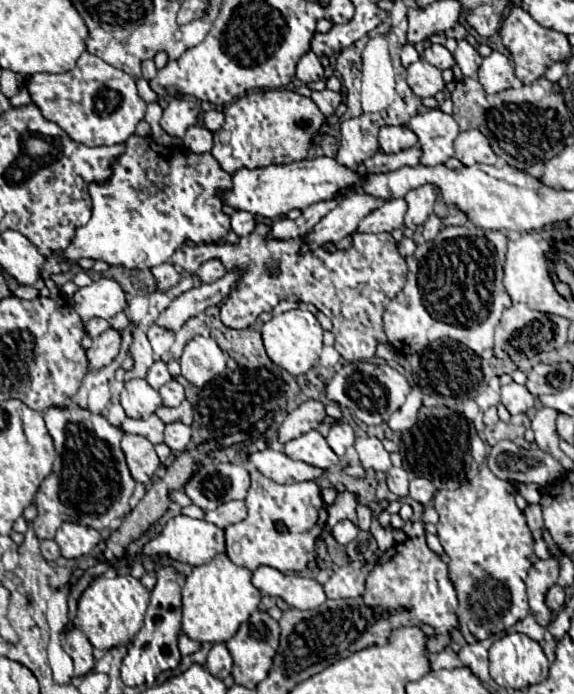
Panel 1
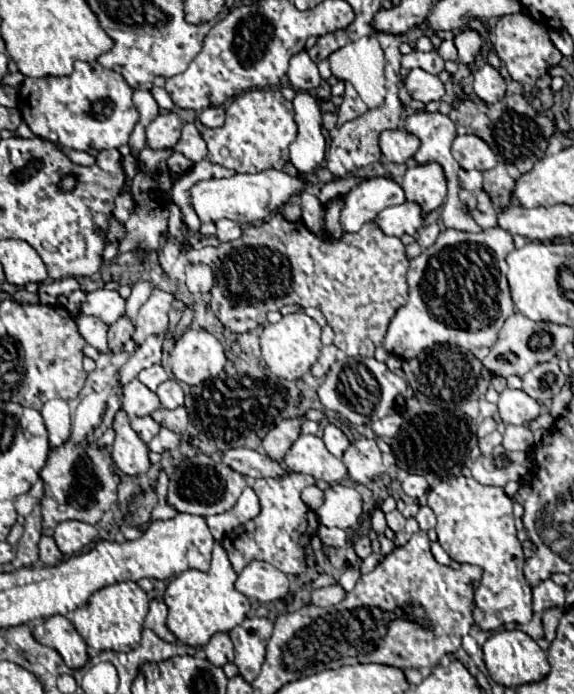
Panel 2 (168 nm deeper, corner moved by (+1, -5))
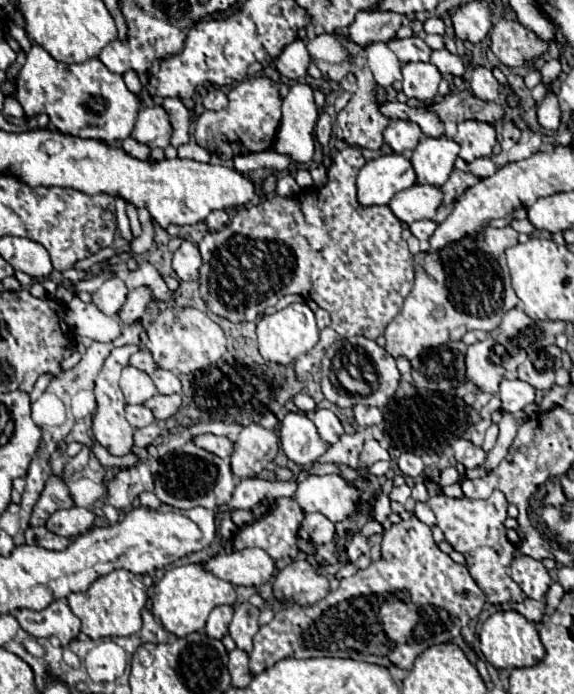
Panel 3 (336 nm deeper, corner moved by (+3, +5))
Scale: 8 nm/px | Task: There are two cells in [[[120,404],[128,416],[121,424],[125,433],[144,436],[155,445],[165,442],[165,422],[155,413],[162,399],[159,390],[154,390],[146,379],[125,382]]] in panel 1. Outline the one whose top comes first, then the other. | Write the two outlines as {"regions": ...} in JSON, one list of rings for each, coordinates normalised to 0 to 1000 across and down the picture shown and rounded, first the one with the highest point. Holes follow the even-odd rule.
{"regions":[[[[235,545],[218,550],[209,582],[225,602],[254,604],[270,597],[282,575],[277,562],[268,562],[254,546]]],[[[272,595],[254,604],[221,601],[220,605],[213,608],[211,615],[218,624],[251,628],[263,640],[272,641],[287,637],[287,608],[280,605]]]]}

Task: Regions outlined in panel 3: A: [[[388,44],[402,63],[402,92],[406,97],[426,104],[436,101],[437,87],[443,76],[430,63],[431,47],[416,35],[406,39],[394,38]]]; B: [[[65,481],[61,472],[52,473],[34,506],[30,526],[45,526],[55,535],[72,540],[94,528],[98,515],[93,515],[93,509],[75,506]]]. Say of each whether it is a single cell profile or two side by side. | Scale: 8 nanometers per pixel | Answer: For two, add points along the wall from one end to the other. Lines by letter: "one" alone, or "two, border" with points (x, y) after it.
A: two, border (429, 62), (408, 61), (402, 64)
B: two, border (74, 506), (60, 508), (44, 525)

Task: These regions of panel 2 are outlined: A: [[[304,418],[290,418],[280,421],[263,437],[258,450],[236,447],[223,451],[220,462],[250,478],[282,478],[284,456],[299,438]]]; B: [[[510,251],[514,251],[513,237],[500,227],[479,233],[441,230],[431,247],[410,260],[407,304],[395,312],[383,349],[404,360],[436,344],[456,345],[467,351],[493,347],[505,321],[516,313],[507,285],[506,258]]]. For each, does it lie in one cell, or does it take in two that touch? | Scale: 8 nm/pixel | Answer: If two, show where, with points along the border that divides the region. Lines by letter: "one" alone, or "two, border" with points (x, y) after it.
A: two, border (259, 450), (271, 458), (282, 464)
B: one

